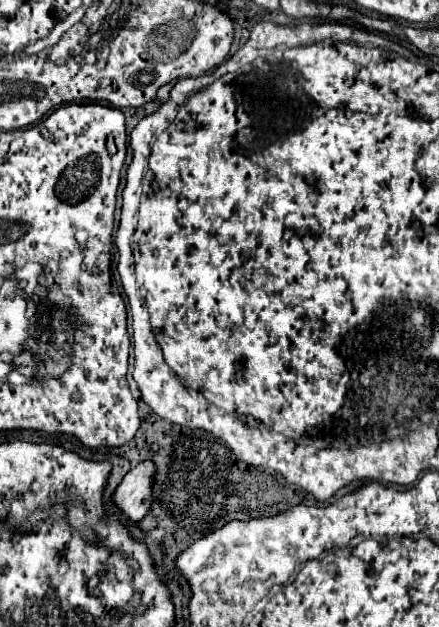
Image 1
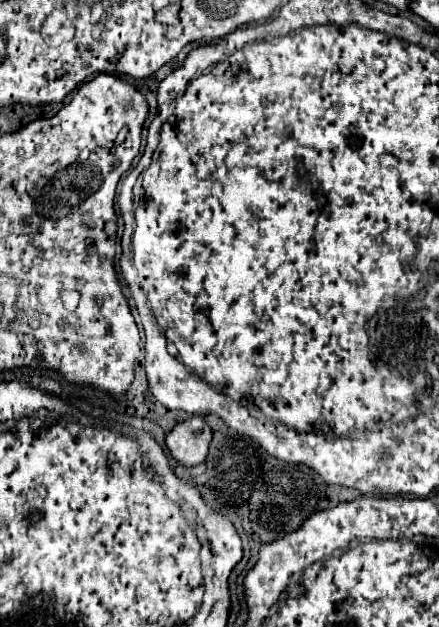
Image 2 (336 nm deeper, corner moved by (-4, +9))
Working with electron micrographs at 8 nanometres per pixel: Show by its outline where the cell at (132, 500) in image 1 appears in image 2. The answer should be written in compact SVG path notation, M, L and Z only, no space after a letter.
M192 417L180 421L166 437L166 447L170 455L186 467L202 463L208 455L212 441L212 429L202 417Z

